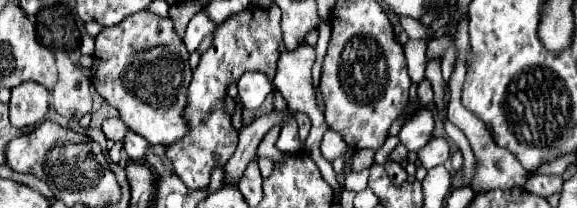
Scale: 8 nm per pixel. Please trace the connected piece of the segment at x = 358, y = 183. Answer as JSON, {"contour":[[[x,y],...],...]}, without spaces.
{"contour":[[[364,168],[362,172],[350,172],[346,176],[346,190],[352,190],[352,192],[360,192],[366,188],[368,184],[368,168]]]}

